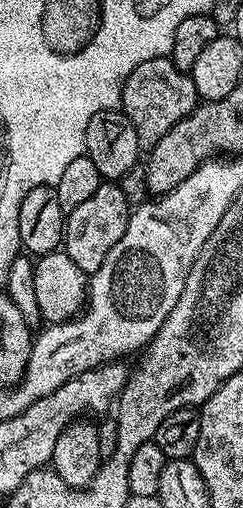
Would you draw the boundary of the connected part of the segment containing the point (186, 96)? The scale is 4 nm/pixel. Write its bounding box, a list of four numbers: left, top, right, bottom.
[120,58,198,149]

